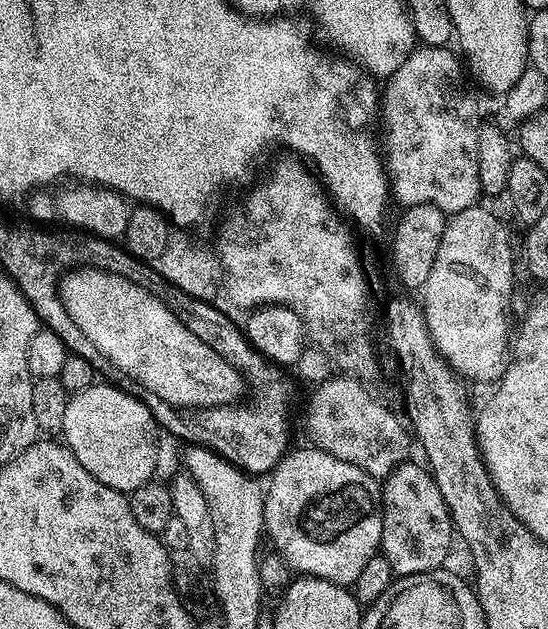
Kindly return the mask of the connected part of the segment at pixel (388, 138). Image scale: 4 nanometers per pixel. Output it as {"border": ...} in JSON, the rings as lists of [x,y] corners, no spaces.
{"border":[[[447,46],[416,47],[409,58],[397,66],[397,70],[386,81],[387,88],[385,84],[381,92],[381,118],[385,123],[385,163],[394,199],[399,199],[403,206],[432,204],[444,214],[474,208],[481,200],[477,174],[477,138],[481,127],[479,104],[463,81],[465,68],[460,57],[454,51],[451,53],[451,50]]]}

